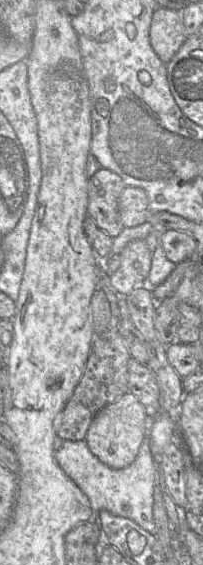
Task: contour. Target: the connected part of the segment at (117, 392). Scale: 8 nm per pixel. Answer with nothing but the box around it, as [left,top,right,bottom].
[53,332,131,440]

